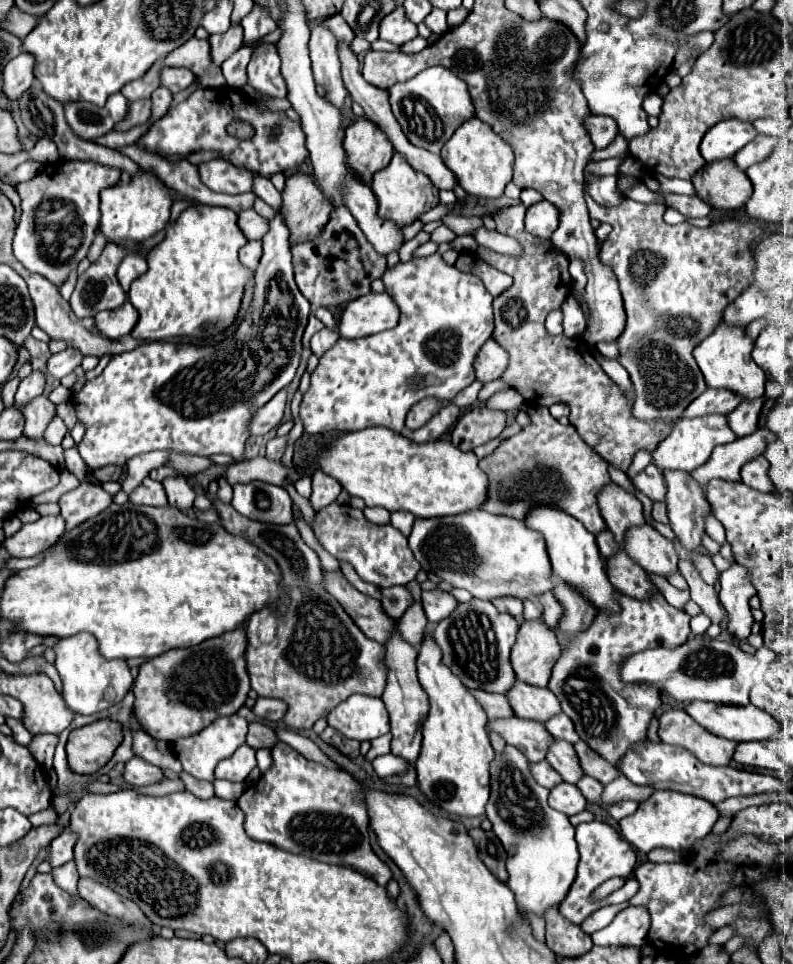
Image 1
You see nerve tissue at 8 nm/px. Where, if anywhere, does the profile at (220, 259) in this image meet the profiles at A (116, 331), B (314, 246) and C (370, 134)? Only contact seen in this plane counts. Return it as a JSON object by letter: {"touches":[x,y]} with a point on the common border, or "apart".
{"A":{"touches":[137,312]},"B":"apart","C":"apart"}

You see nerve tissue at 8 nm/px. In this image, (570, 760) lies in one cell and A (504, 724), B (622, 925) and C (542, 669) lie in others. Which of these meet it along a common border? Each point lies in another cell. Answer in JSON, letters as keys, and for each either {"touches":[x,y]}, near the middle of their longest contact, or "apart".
{"A":{"touches":[547,747]},"B":"apart","C":"apart"}

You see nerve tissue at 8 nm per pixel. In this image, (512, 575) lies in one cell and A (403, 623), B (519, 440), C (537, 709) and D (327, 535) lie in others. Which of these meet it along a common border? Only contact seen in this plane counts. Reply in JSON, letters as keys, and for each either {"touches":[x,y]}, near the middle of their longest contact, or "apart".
{"A":"apart","B":{"touches":[501,515]},"C":"apart","D":{"touches":[413,553]}}

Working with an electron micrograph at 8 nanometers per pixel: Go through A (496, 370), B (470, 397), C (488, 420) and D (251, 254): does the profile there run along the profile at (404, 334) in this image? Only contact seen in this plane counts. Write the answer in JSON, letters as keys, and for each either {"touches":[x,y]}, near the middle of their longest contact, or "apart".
{"A":{"touches":[476,356]},"B":{"touches":[461,391]},"C":{"touches":[454,424]},"D":"apart"}

